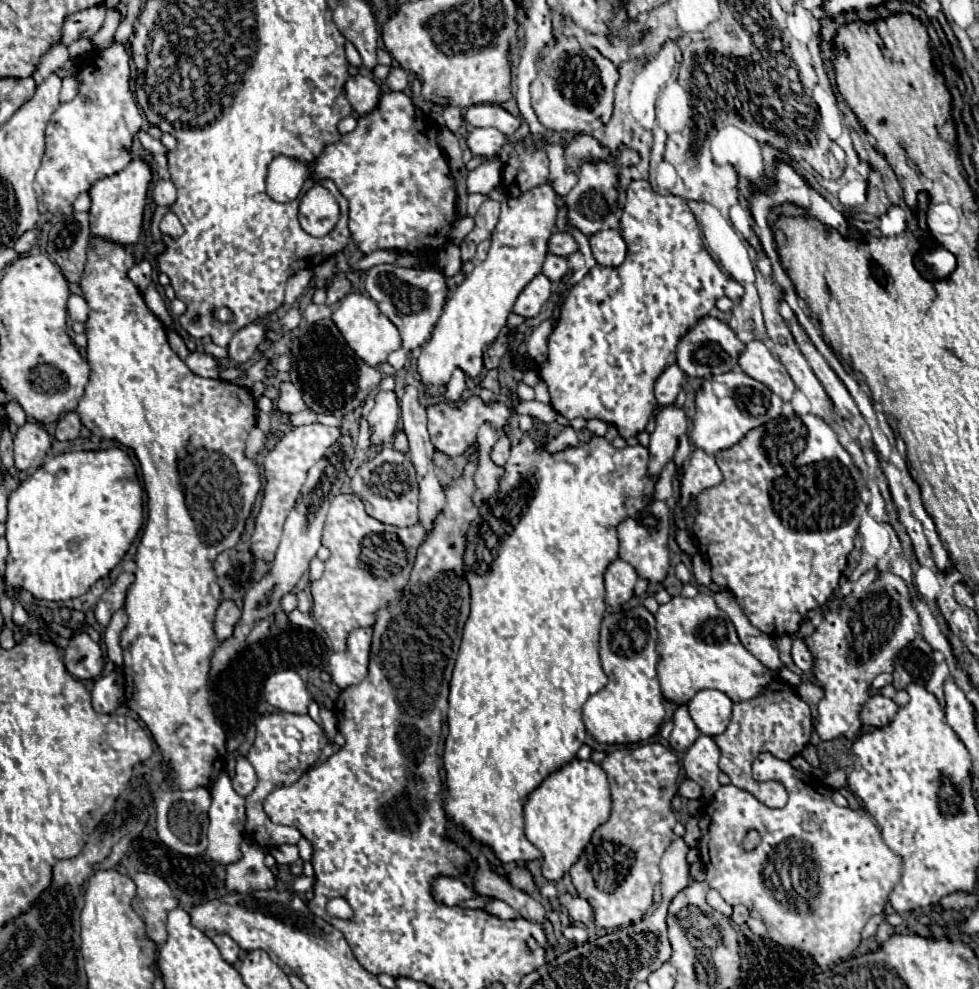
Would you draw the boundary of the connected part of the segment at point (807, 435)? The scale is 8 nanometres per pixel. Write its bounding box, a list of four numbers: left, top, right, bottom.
[692,412,866,636]

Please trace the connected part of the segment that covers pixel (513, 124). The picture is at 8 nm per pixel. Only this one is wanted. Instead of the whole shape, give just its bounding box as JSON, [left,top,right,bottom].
[464,104,520,134]

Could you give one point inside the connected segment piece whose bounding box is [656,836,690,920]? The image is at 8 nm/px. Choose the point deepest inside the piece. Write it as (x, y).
(674, 868)

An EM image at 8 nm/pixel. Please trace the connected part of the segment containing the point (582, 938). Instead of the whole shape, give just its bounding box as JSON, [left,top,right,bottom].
[564,926,588,944]

